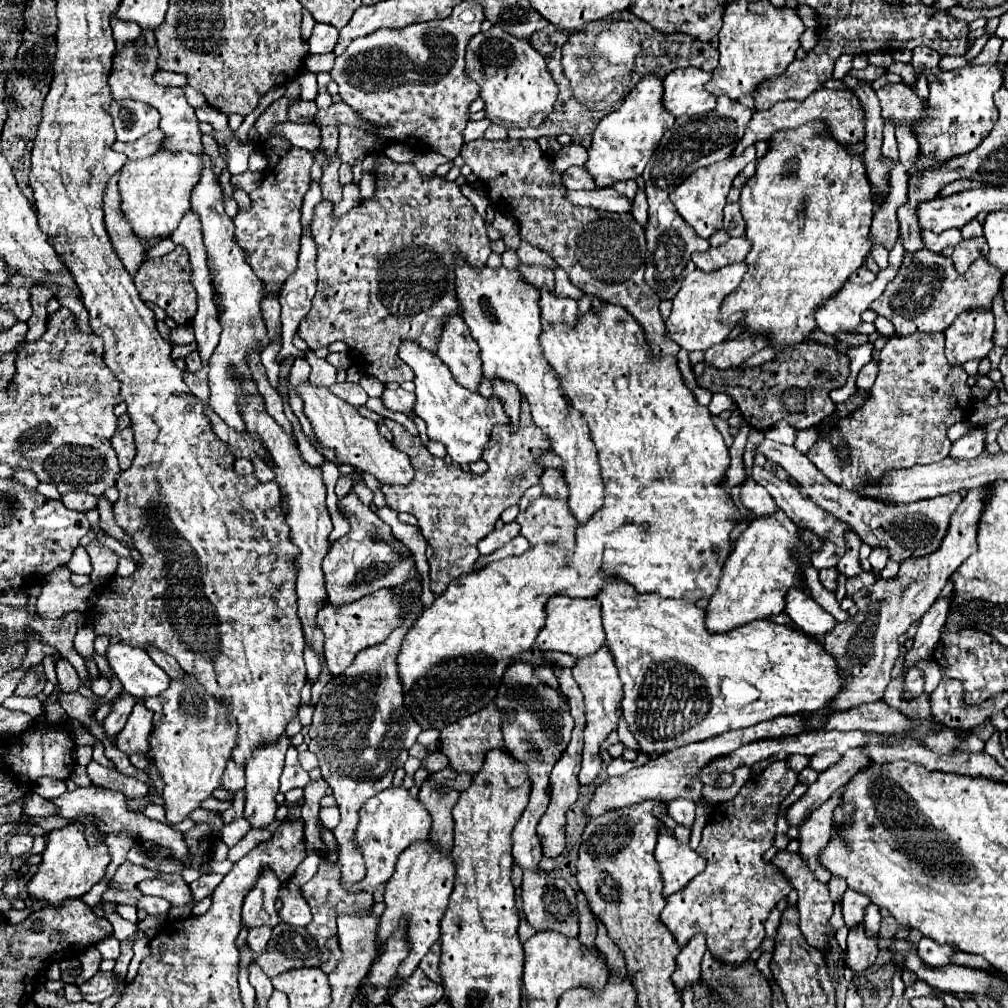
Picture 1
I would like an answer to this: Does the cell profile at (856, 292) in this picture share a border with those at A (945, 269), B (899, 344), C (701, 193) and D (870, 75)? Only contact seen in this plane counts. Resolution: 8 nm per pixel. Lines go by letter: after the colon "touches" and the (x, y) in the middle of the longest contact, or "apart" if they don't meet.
A: touches (889, 282)
B: apart
C: apart
D: apart

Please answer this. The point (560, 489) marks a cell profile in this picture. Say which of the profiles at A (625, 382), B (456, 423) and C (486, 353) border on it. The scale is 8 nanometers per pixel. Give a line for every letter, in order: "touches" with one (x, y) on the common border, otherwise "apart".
A: apart
B: apart
C: touches (566, 484)

